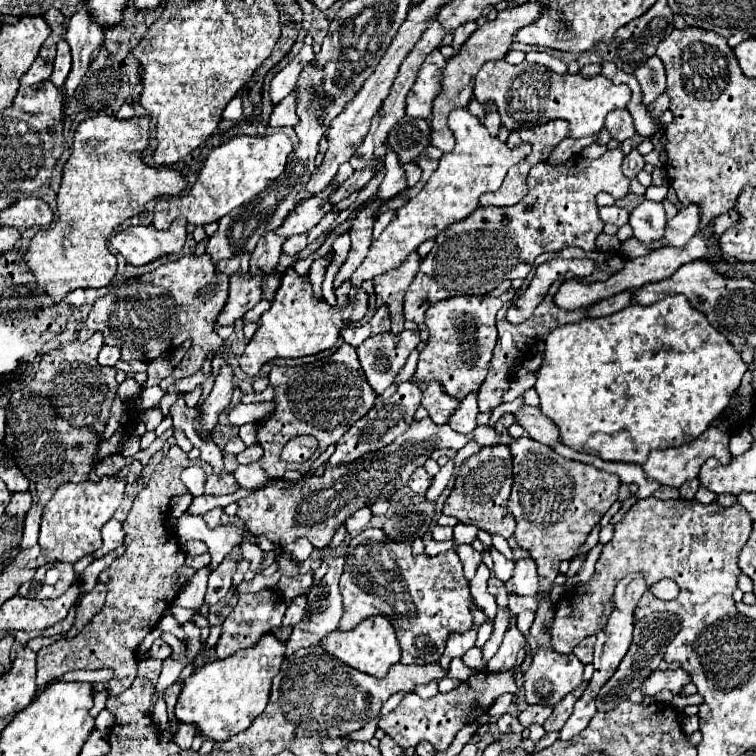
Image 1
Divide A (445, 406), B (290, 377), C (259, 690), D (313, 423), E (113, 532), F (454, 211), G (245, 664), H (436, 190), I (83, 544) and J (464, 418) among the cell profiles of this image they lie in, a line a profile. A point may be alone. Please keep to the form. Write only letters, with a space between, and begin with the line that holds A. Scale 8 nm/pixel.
A
B D
C G
E
F H
I
J

